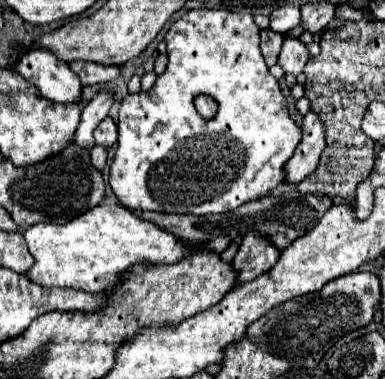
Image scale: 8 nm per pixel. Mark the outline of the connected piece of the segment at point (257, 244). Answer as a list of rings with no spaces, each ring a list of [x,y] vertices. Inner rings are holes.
[[[248,233],[240,247],[236,257],[232,259],[232,267],[236,269],[236,285],[248,283],[268,271],[270,267],[276,265],[281,251],[272,247],[272,243],[256,233]]]

